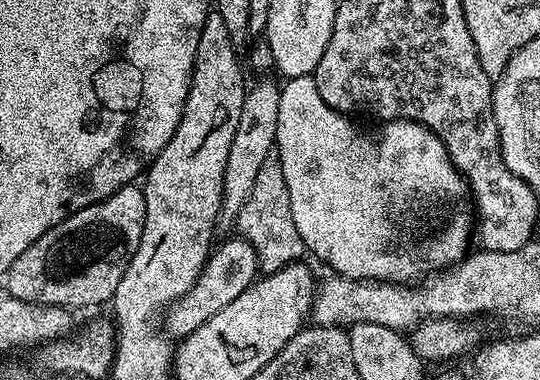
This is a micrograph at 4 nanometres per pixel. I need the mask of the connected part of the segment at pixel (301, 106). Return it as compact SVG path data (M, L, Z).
M290 76L280 84L280 97L278 98L278 134L276 135L276 146L274 151L280 156L282 173L285 174L286 187L290 194L290 211L294 216L294 223L301 235L305 249L309 253L313 252L324 264L332 267L331 271L338 276L345 276L348 280L375 280L377 282L387 282L390 284L408 284L416 282L425 274L435 274L441 270L447 270L453 264L460 263L464 259L468 248L468 235L473 235L474 224L468 221L468 216L464 212L456 212L433 236L428 236L425 240L420 240L417 244L412 244L412 223L419 216L428 216L435 208L448 208L451 204L459 202L466 196L466 181L464 176L454 166L446 146L426 126L422 126L413 120L386 120L377 123L373 132L359 132L351 124L349 117L342 112L334 111L318 94L318 86L312 76Z

